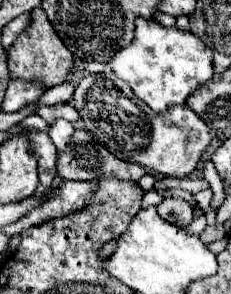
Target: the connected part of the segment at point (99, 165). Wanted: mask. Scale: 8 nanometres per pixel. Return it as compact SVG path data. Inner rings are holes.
M76 130L72 134L68 148L64 152L60 152L60 160L58 160L58 176L62 176L64 180L96 180L102 176L112 176L112 178L120 178L120 180L138 182L144 174L146 174L146 170L140 164L124 162L124 160L116 158L102 144L94 142L94 138L86 130Z

